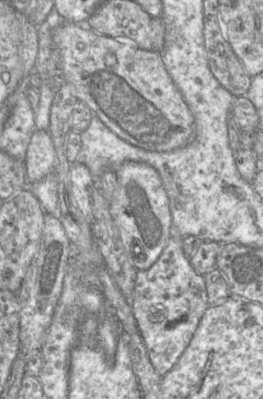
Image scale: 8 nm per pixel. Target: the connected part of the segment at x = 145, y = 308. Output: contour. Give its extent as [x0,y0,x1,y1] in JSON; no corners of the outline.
[131,226,209,377]

